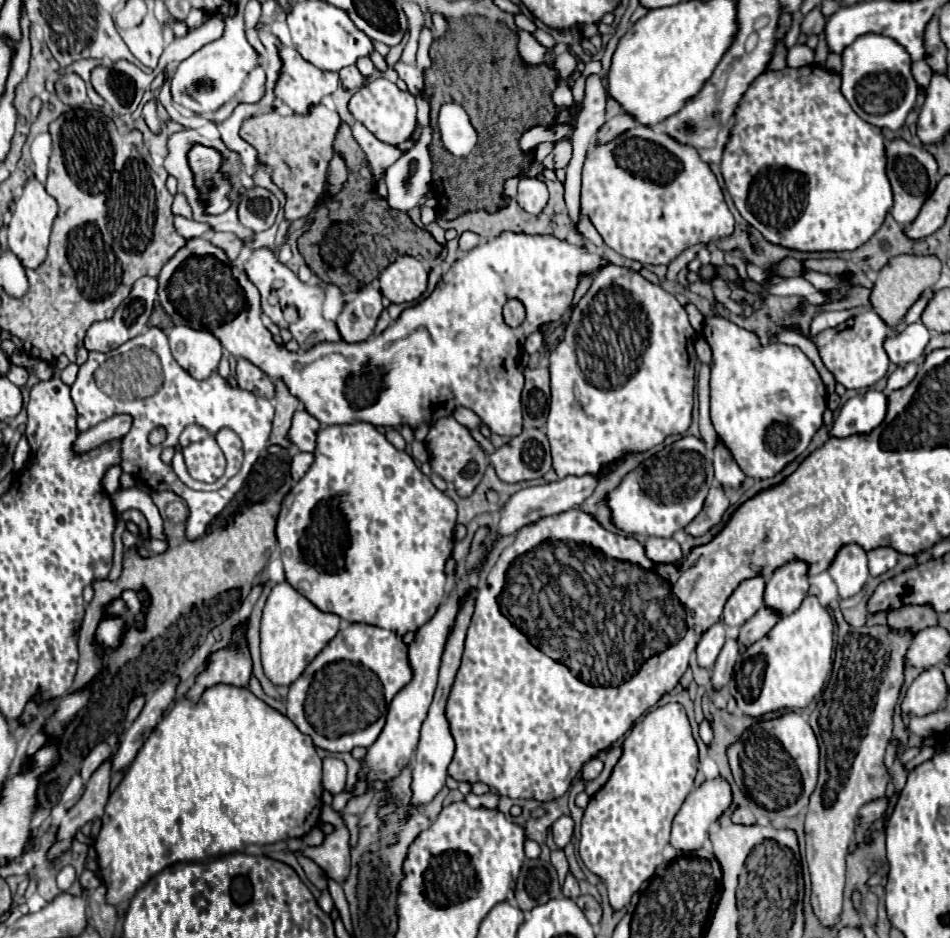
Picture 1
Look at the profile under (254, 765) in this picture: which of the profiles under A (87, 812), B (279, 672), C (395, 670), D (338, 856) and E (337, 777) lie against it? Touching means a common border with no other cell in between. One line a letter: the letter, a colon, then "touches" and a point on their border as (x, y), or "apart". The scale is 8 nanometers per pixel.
A: touches (105, 806)
B: apart
C: touches (301, 730)
D: touches (320, 813)
E: touches (321, 775)

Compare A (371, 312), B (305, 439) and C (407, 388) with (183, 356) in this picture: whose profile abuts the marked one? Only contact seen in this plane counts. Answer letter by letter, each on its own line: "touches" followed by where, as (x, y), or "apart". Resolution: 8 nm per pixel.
A: apart
B: apart
C: touches (206, 330)

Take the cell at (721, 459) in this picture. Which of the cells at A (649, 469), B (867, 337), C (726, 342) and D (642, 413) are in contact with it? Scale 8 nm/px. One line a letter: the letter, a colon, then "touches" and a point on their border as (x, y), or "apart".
A: touches (713, 467)
B: apart
C: touches (733, 457)
D: apart

